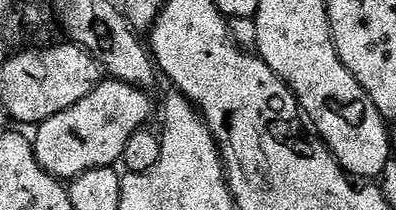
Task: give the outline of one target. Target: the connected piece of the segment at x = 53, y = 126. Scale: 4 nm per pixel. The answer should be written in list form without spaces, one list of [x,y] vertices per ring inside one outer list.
[[[104,78],[89,93],[89,97],[81,97],[77,105],[69,105],[57,117],[49,117],[45,122],[38,124],[36,135],[33,135],[35,156],[37,161],[49,174],[60,181],[70,181],[89,169],[115,167],[122,160],[126,145],[134,134],[144,130],[151,119],[151,99],[142,87],[135,87],[131,83],[122,83],[120,79]]]

